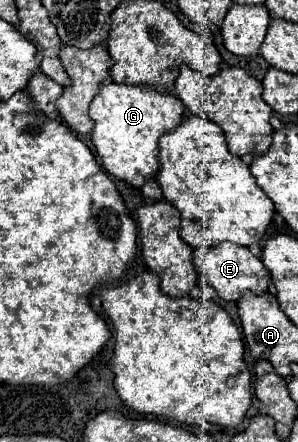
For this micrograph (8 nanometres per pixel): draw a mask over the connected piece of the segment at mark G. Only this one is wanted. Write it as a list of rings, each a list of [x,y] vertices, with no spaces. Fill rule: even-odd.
[[[104,82],[90,104],[90,118],[94,120],[90,136],[102,166],[112,176],[140,188],[158,170],[158,138],[178,126],[184,110],[184,104],[176,96],[158,92],[150,84]]]

